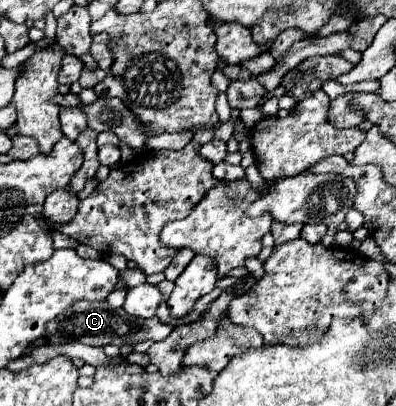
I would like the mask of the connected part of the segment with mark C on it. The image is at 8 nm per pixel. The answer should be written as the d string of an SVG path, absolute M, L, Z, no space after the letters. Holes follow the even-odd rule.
M78 301L74 303L72 309L60 313L60 317L54 317L46 325L44 341L48 345L58 345L58 343L68 343L68 337L72 343L82 343L90 347L106 347L106 345L136 345L140 341L152 339L152 341L162 341L170 335L174 327L162 323L158 317L148 317L148 319L138 319L130 317L124 309L112 309L106 301ZM58 339L58 343L56 343Z

